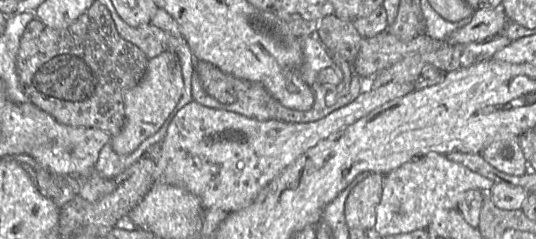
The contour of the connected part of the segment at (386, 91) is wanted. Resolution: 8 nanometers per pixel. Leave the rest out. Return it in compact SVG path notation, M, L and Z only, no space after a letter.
M390 82L365 89L351 103L309 123L258 121L191 101L176 114L162 141L158 180L188 190L199 198L203 209L220 209L227 213L242 210L307 150L374 109L414 90L415 84L410 82Z

